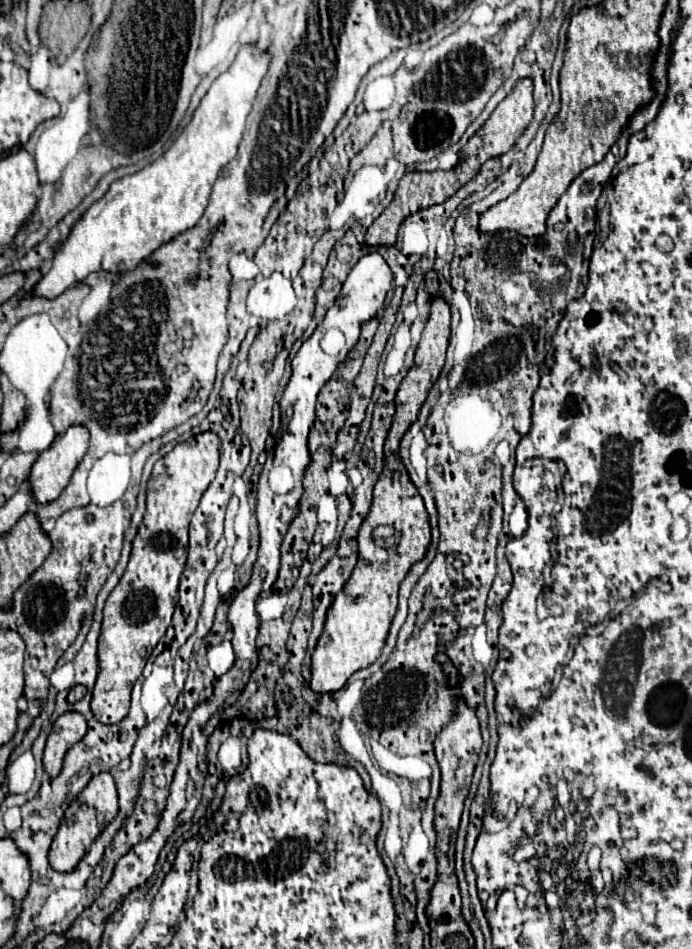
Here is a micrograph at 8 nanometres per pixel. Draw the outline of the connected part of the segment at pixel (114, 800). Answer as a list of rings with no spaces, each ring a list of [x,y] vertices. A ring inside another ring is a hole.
[[[102,772],[90,780],[90,784],[82,790],[78,800],[70,804],[70,808],[64,812],[64,820],[58,828],[58,834],[50,846],[50,866],[56,872],[72,872],[80,860],[88,854],[94,840],[102,834],[102,830],[116,818],[118,814],[118,790],[116,782],[110,772]]]

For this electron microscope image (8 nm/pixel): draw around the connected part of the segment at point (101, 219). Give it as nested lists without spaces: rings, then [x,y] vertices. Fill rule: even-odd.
[[[244,46],[234,64],[212,82],[194,112],[192,122],[162,154],[162,158],[154,160],[144,170],[110,184],[106,196],[94,202],[74,224],[70,236],[54,254],[52,268],[26,296],[52,300],[68,288],[84,284],[92,272],[130,272],[162,244],[194,228],[210,202],[216,176],[238,152],[246,118],[266,74],[268,62],[270,56],[266,52],[258,52],[256,46]]]

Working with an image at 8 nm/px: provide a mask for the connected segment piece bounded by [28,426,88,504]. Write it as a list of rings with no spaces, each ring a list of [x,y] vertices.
[[[74,426],[74,428],[68,428],[62,436],[58,436],[54,440],[54,444],[46,452],[42,452],[38,456],[38,460],[34,462],[34,466],[30,470],[30,476],[28,476],[30,492],[32,492],[32,496],[34,496],[34,500],[38,504],[50,504],[50,502],[58,500],[58,496],[62,494],[62,490],[68,486],[70,476],[74,474],[78,462],[86,454],[86,444],[88,444],[88,432],[86,432],[86,428]]]

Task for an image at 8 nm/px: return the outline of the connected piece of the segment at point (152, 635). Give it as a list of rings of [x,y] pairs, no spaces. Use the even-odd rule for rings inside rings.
[[[202,432],[154,464],[148,480],[148,510],[134,538],[128,568],[104,606],[98,640],[100,672],[92,694],[92,712],[102,724],[116,724],[128,714],[134,682],[172,622],[178,584],[188,558],[188,526],[204,490],[216,478],[220,444],[218,434]]]

